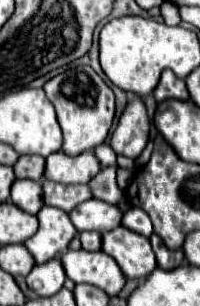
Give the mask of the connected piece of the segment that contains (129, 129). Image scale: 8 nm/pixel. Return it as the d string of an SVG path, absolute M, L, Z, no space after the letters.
M133 98L111 136L111 148L127 158L137 158L149 140L149 118L141 98Z

